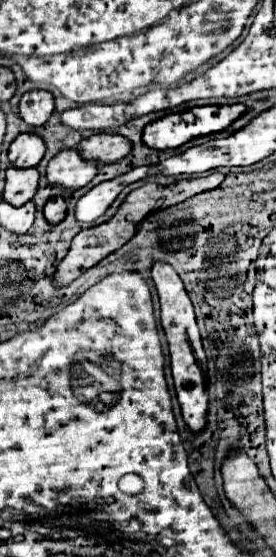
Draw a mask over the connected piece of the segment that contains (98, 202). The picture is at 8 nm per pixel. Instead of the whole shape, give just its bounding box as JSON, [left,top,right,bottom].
[76,170,138,222]

